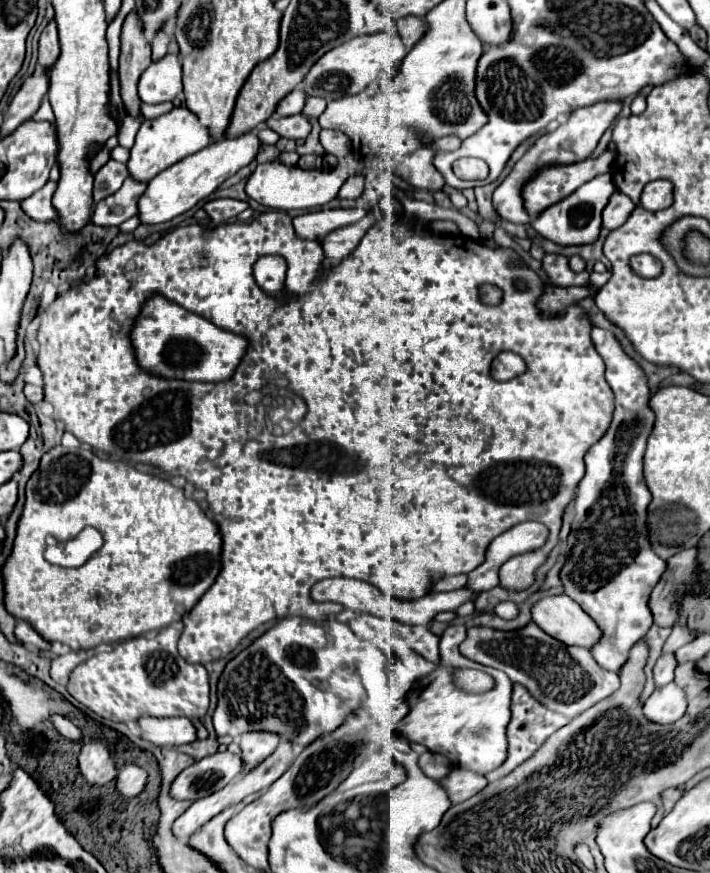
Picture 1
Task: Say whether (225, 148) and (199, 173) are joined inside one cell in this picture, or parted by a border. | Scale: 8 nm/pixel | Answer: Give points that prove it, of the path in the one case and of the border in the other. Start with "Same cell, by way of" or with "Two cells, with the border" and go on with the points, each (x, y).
Same cell, by way of (209, 159)

